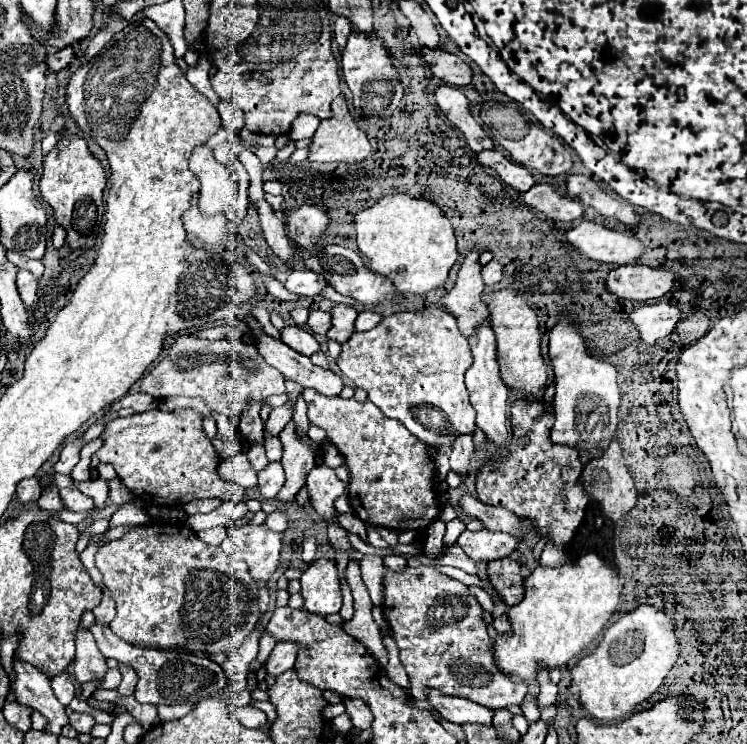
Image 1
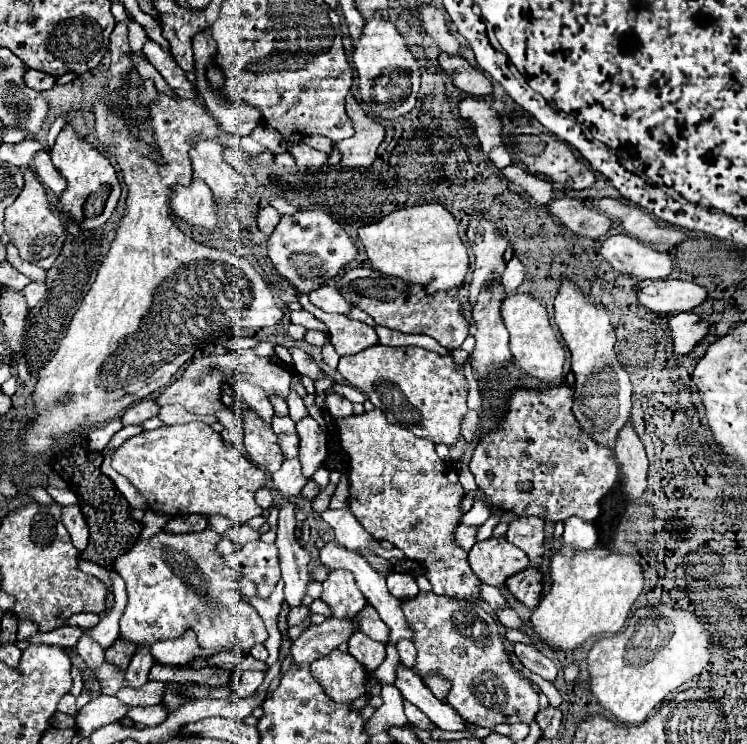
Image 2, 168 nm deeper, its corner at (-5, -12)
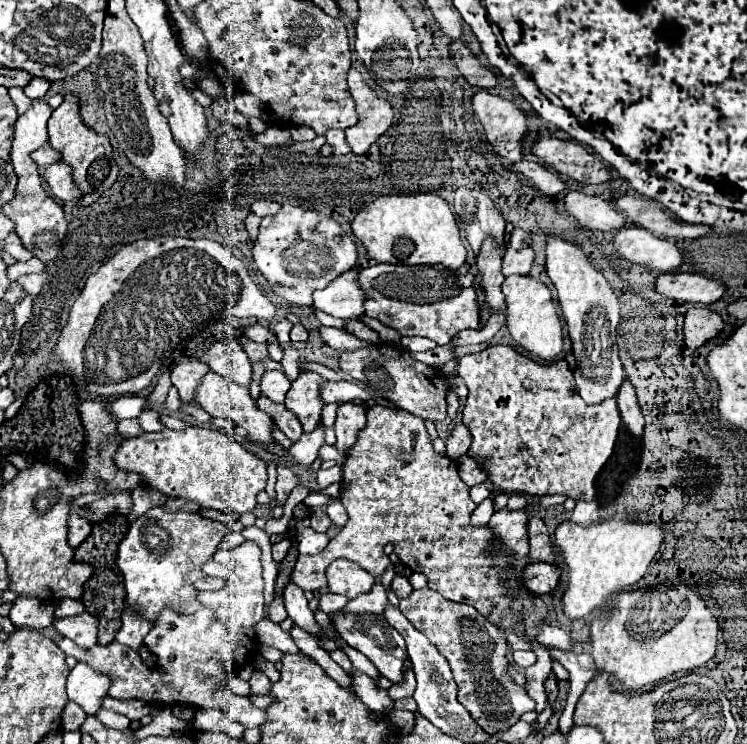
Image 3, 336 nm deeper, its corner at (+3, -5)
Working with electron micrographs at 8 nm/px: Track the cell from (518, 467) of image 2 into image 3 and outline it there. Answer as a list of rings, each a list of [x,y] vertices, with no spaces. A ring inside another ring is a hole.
[[[492,345],[488,347],[486,351],[482,353],[474,353],[474,355],[464,355],[464,357],[458,357],[458,377],[462,377],[462,381],[466,383],[470,395],[464,403],[464,425],[470,429],[474,441],[468,449],[468,453],[476,459],[480,459],[484,463],[484,469],[488,471],[490,475],[490,481],[500,487],[502,491],[508,491],[508,493],[524,493],[524,495],[566,495],[566,497],[574,497],[576,501],[584,499],[584,501],[592,501],[596,499],[596,487],[594,487],[594,479],[598,475],[598,471],[604,467],[604,463],[610,459],[612,451],[614,451],[614,443],[616,443],[616,437],[618,437],[618,429],[620,429],[620,409],[618,409],[618,403],[616,399],[604,399],[602,403],[596,403],[596,405],[586,405],[584,399],[580,397],[578,393],[578,387],[574,383],[574,375],[568,367],[568,363],[564,359],[556,361],[556,363],[548,363],[548,365],[540,365],[536,361],[532,361],[530,357],[522,355],[520,351],[516,351],[514,347],[506,347],[506,345]]]

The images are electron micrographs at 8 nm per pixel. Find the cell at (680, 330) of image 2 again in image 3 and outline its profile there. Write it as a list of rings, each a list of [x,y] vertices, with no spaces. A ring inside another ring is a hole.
[[[694,307],[684,315],[684,343],[690,349],[702,347],[706,341],[718,337],[722,329],[722,317],[708,307]]]

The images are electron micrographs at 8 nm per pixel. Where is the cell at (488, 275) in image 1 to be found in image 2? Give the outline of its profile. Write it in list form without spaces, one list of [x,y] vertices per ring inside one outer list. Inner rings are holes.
[[[512,258],[512,260],[508,262],[504,274],[502,274],[502,286],[504,286],[504,290],[510,294],[510,292],[514,292],[514,290],[520,286],[520,282],[522,282],[524,278],[526,278],[524,266],[520,264],[518,258]]]

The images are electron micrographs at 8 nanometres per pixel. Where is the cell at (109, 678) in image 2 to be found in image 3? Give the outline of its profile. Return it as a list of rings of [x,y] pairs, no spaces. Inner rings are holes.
[[[244,541],[230,551],[218,551],[214,561],[232,567],[232,575],[220,591],[198,593],[200,609],[196,613],[178,613],[174,607],[164,607],[158,623],[144,639],[144,645],[156,657],[154,665],[146,665],[142,657],[118,641],[110,645],[94,645],[90,649],[78,647],[68,637],[56,637],[54,643],[78,661],[90,661],[94,669],[102,669],[114,677],[110,697],[114,699],[140,699],[152,705],[190,705],[198,709],[220,709],[244,727],[258,727],[266,723],[266,711],[254,707],[248,697],[236,695],[228,689],[228,681],[236,677],[238,667],[248,665],[258,651],[254,625],[264,619],[264,579],[260,565],[260,547],[254,541]],[[166,617],[166,619],[164,619]],[[166,621],[166,623],[164,623]],[[174,639],[174,647],[172,645]],[[250,655],[250,657],[248,657]],[[157,660],[157,661],[156,661]]]

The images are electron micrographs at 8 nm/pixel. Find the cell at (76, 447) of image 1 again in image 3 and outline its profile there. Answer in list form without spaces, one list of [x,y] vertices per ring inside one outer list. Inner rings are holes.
[[[122,395],[112,403],[112,413],[116,419],[130,419],[130,417],[138,417],[144,409],[146,397],[140,395]]]

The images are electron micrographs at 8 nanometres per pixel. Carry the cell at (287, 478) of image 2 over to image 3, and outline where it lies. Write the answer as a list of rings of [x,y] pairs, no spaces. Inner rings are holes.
[[[320,423],[312,433],[304,433],[300,441],[292,445],[292,449],[288,451],[288,457],[292,463],[304,465],[304,467],[312,465],[322,445],[324,445],[324,425]]]

